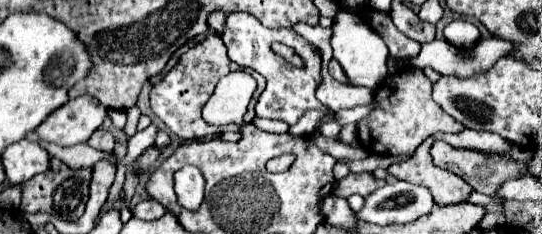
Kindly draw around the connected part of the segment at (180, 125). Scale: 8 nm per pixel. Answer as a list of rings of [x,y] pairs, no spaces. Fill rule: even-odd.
[[[215,33],[207,35],[205,41],[201,41],[199,45],[195,45],[193,49],[189,49],[181,59],[179,63],[157,83],[153,85],[151,89],[151,109],[153,113],[171,129],[171,133],[175,133],[177,137],[181,137],[183,141],[197,141],[197,139],[211,139],[223,131],[239,131],[239,127],[235,123],[231,125],[209,125],[207,121],[203,121],[201,117],[201,109],[203,105],[209,101],[209,97],[213,95],[213,89],[217,85],[217,81],[227,75],[229,71],[235,71],[235,69],[241,69],[249,73],[256,81],[257,88],[255,95],[253,95],[253,101],[249,105],[249,111],[245,113],[244,122],[249,123],[253,117],[255,117],[255,111],[253,111],[253,105],[257,103],[261,91],[265,89],[265,79],[259,75],[255,70],[248,67],[239,67],[235,65],[229,55],[227,55],[227,47],[223,43],[223,39]]]

